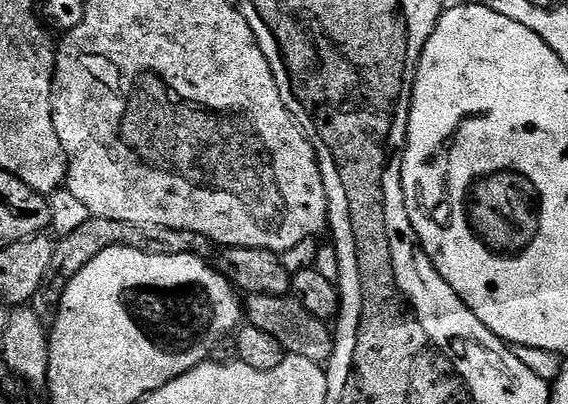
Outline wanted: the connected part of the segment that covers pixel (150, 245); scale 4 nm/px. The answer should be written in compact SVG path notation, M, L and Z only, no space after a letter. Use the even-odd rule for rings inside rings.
M93 216L85 219L71 234L66 234L62 239L57 239L52 256L52 264L48 264L48 272L42 281L42 290L51 298L51 303L57 304L66 285L84 268L84 264L96 260L100 252L113 246L136 248L140 252L148 252L148 256L196 256L197 258L213 259L216 244L208 236L200 236L200 232L191 230L173 230L159 226L133 226L116 220L104 220Z

